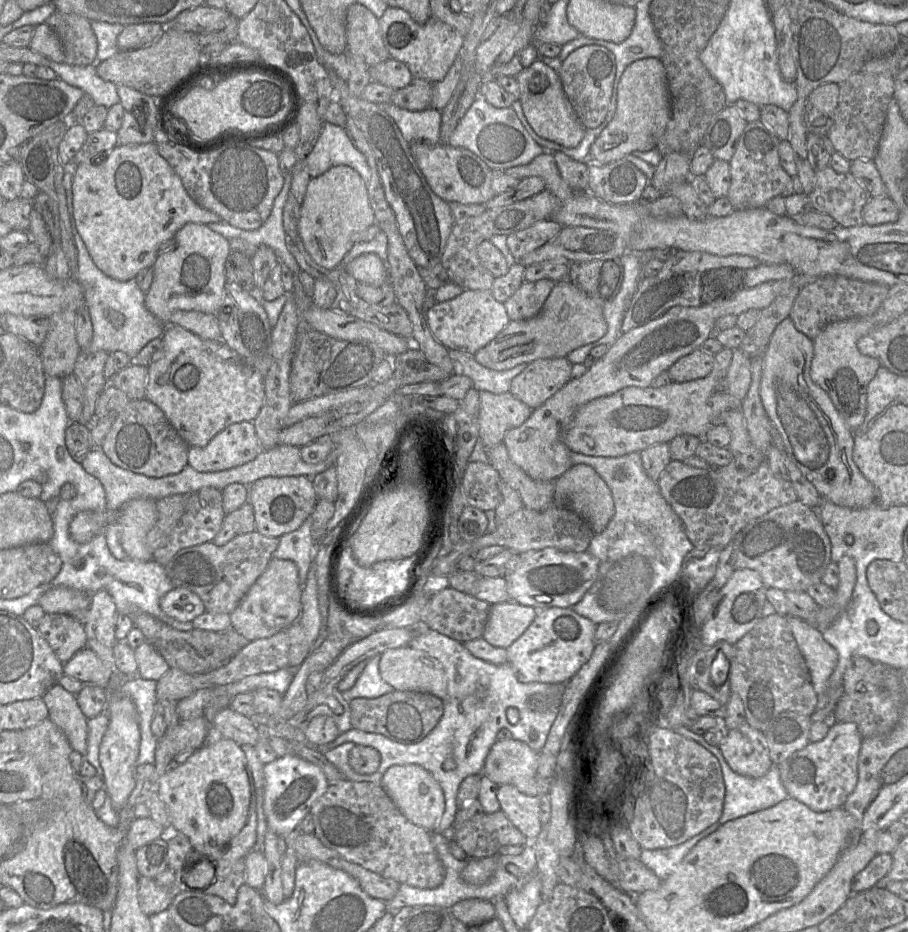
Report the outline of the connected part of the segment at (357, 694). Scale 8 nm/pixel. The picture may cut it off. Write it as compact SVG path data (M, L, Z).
M376 655L371 658L354 686L343 692L343 696L347 701L350 702L355 698L375 698L395 691L380 675L380 656Z

